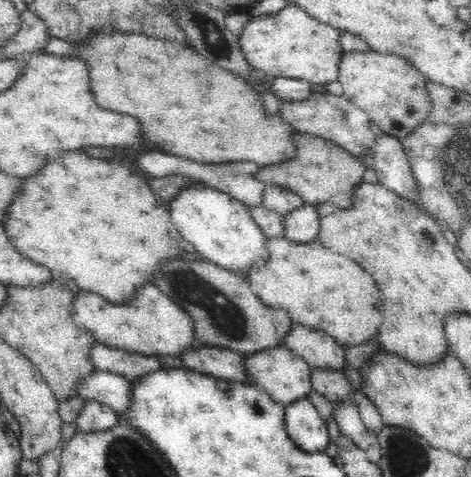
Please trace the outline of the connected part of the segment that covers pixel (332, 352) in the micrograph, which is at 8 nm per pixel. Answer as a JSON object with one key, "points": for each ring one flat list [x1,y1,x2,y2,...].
{"points":[[299,323,293,324,283,346,303,358,311,369,342,372,342,368,347,367,343,344,324,332]]}

